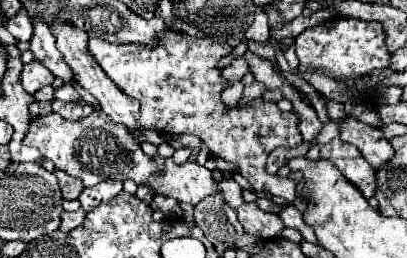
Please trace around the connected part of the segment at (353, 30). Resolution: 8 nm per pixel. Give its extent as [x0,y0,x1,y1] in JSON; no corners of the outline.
[296,19,390,77]

